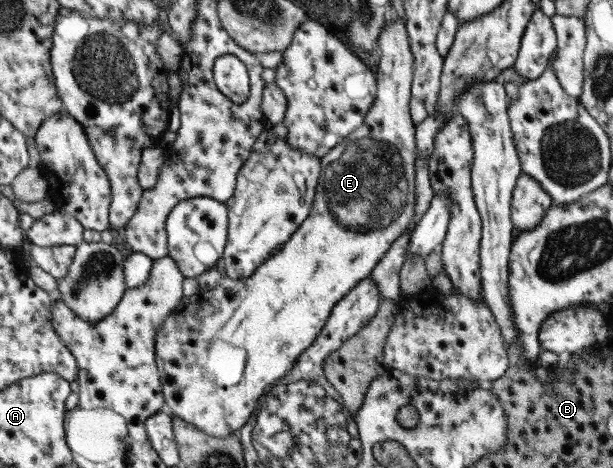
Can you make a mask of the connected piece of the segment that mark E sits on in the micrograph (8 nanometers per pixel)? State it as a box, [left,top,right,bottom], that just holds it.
[154,18,416,438]

